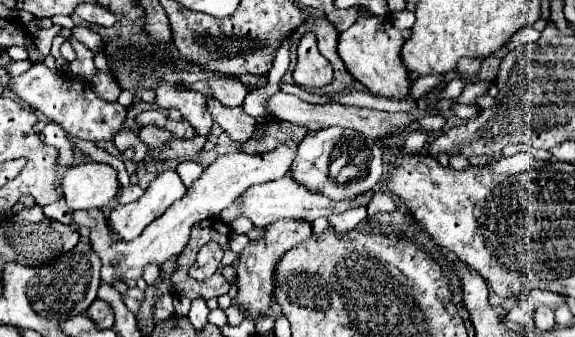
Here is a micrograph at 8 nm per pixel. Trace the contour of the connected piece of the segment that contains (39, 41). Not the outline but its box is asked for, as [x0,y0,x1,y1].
[33,25,62,56]

